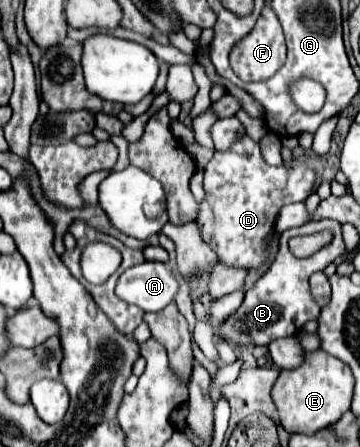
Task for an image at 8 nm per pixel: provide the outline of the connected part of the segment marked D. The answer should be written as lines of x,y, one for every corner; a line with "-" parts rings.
244,134
228,150
216,150
204,170
206,196
196,216
204,242
216,252
222,264
258,270
270,258
270,240
280,208
292,202
304,202
312,194
316,178
316,170
306,162
294,166
266,164
258,142

